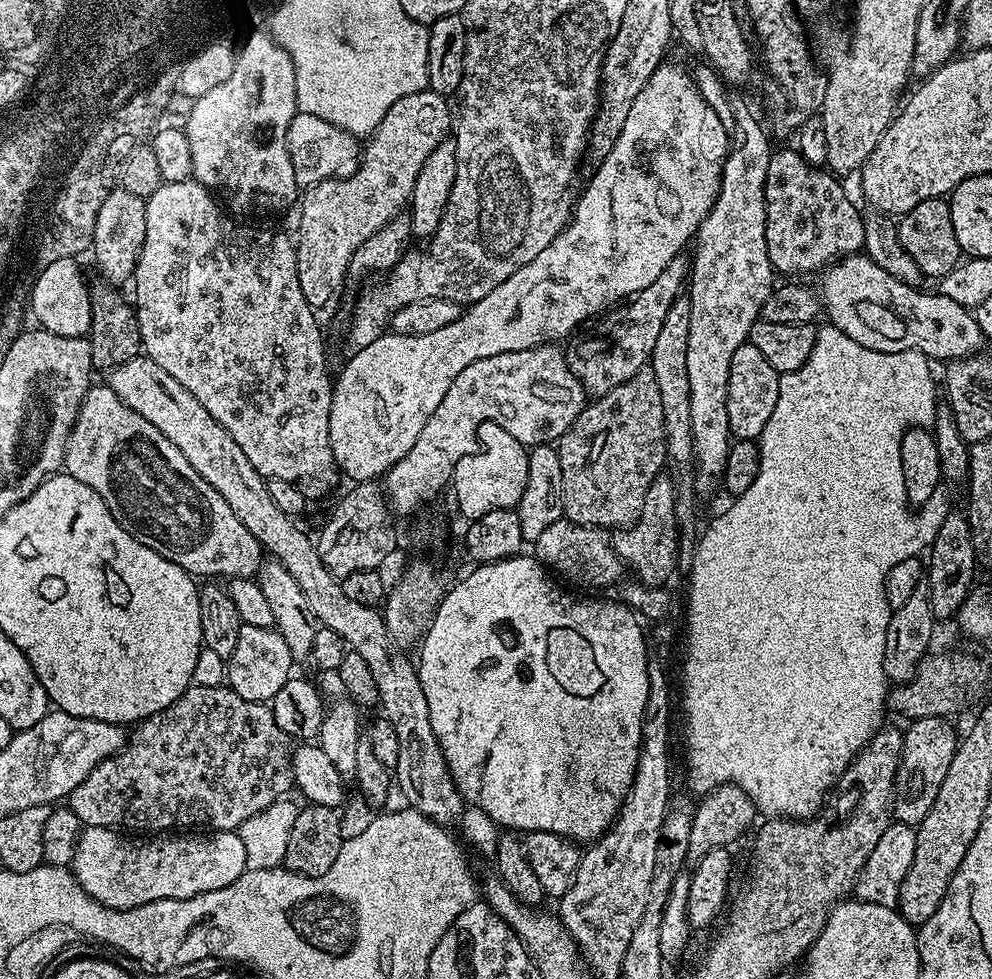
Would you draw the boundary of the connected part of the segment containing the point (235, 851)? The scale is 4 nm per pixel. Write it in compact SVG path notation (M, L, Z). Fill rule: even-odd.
M85 827L80 834L80 841L70 865L70 871L80 883L88 900L102 902L107 908L130 910L138 906L146 906L146 902L158 902L166 898L194 898L198 894L206 894L210 890L222 890L222 886L230 886L234 878L247 872L246 849L242 847L239 831L218 832L207 834L160 834L157 840L140 838L135 844L127 840L115 828Z

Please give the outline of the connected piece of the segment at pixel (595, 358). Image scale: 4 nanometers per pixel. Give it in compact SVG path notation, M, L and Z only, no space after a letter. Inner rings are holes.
M684 254L675 256L670 266L666 266L666 270L662 270L662 274L658 274L658 278L654 278L654 282L646 286L646 290L637 292L623 305L624 313L612 332L612 341L609 344L599 348L598 345L584 340L577 346L576 360L575 356L569 359L568 365L580 379L580 385L589 397L599 398L614 390L614 386L622 386L622 382L634 378L634 374L641 372L651 361L658 330L662 330L662 322L666 322L666 310L670 310L670 306L685 291L689 276L689 257Z

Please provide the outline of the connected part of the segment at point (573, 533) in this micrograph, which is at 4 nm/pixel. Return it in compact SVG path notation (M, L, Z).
M561 518L554 521L544 533L538 534L534 548L536 559L545 569L551 570L557 577L565 576L584 588L608 588L611 584L618 583L624 572L626 576L626 565L616 556L612 536L603 528L573 524L571 520Z

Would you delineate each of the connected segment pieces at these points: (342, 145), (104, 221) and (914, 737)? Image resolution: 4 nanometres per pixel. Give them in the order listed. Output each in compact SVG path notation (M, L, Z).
M297 111L296 117L290 122L288 149L294 162L297 189L307 190L315 184L321 184L323 180L354 174L360 166L362 144L357 137L351 136L346 130L326 122L326 118Z
M116 187L98 212L90 252L91 255L96 255L96 264L100 267L99 275L110 285L120 286L123 280L133 279L136 263L140 260L142 246L146 242L145 203L145 197Z
M927 716L918 718L909 723L909 728L903 729L904 749L900 755L900 765L896 771L896 787L894 789L894 816L899 823L919 825L922 818L934 806L934 798L938 798L938 789L942 787L942 782L946 778L946 770L950 770L950 762L954 762L956 745L958 743L958 732L952 729L951 719L942 716Z

